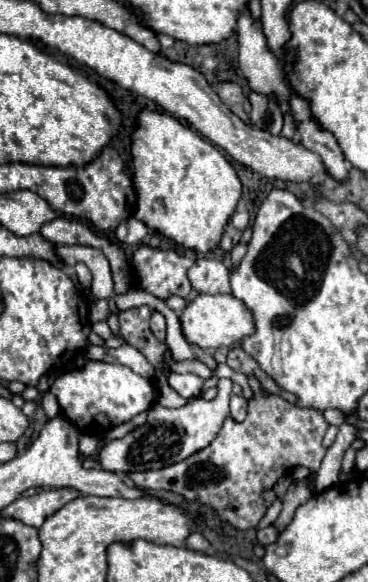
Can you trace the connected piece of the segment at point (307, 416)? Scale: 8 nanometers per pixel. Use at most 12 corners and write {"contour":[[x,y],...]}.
{"contour":[[260,381],[246,419],[182,463],[130,473],[136,487],[258,527],[262,495],[326,453],[322,411]]}

